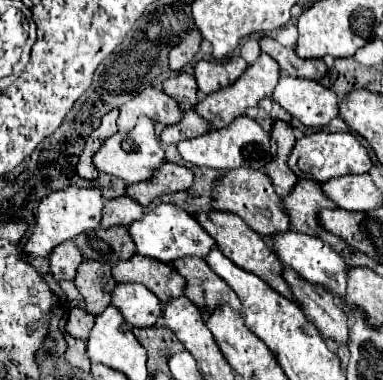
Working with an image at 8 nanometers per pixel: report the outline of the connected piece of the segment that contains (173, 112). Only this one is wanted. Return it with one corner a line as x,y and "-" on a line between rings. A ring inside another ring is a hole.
153,86
145,88
131,102
121,106
121,114
117,120
119,130
121,132
133,130
137,118
143,114
149,116
153,122
161,122
165,126
177,124
177,120
183,118
179,104
171,96
167,96
163,90
157,90

